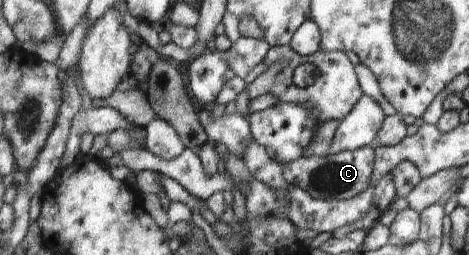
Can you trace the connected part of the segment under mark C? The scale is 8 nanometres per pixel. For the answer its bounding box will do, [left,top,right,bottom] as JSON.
[282,147,374,200]

